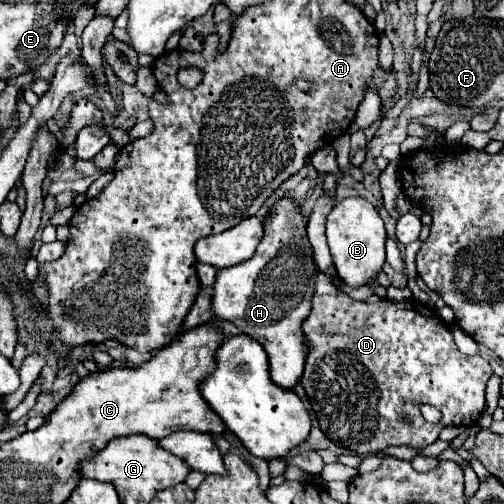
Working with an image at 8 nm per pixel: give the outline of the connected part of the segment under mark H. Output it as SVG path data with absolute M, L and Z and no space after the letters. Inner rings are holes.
M283 195L273 205L273 211L263 225L265 225L265 235L263 235L255 255L233 267L219 269L217 281L213 285L213 289L215 289L213 313L217 319L229 321L245 335L257 339L269 355L271 379L283 389L293 389L303 375L303 363L307 359L307 341L301 331L301 323L311 313L311 297L315 291L315 277L317 277L319 269L315 265L313 251L311 251L311 245L307 239L307 217L301 213L301 207L295 203L293 197Z

